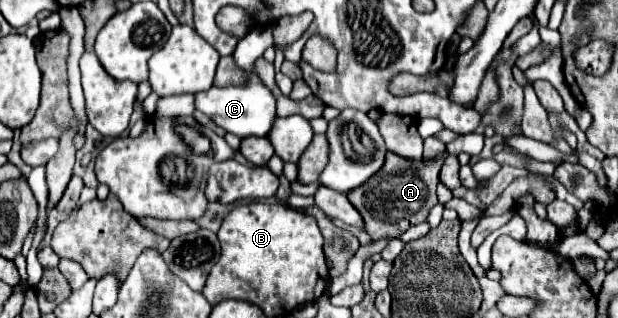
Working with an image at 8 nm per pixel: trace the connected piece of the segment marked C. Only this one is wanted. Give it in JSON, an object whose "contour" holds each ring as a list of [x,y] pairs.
{"contour":[[[252,77],[250,83],[246,85],[228,85],[228,87],[212,87],[208,91],[202,91],[194,95],[194,107],[208,115],[218,127],[222,127],[228,133],[242,137],[266,137],[274,117],[276,117],[276,101],[274,95],[266,89],[266,85],[258,79]]]}

